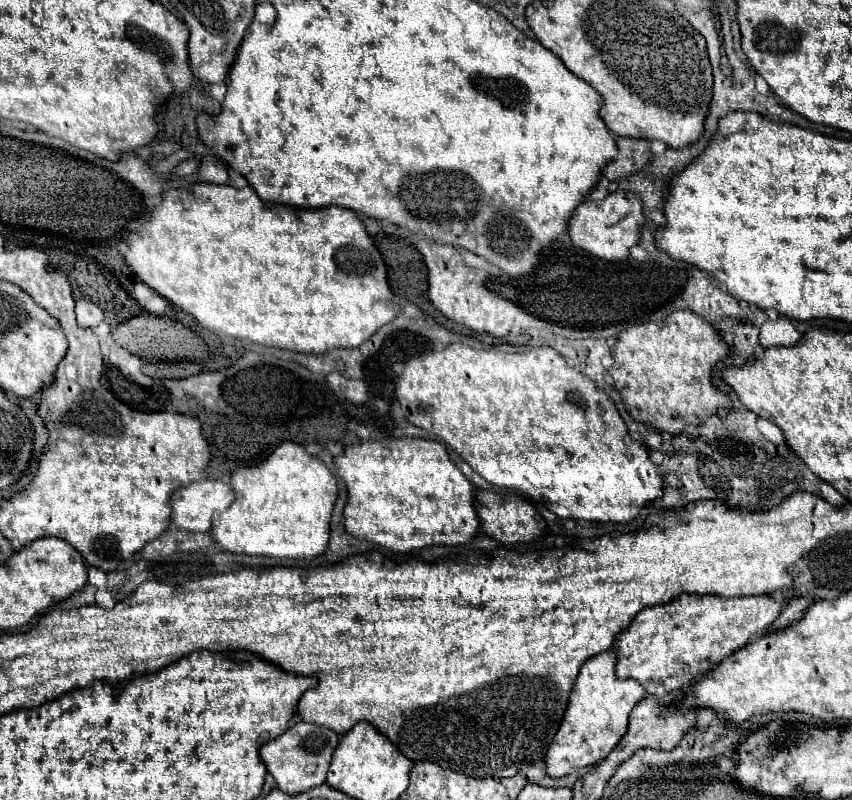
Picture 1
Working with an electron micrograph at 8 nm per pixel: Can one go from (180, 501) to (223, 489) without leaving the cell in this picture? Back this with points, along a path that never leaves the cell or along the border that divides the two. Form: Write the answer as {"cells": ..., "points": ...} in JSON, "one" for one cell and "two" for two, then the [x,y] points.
{"cells":"one","points":[[190,505]]}

